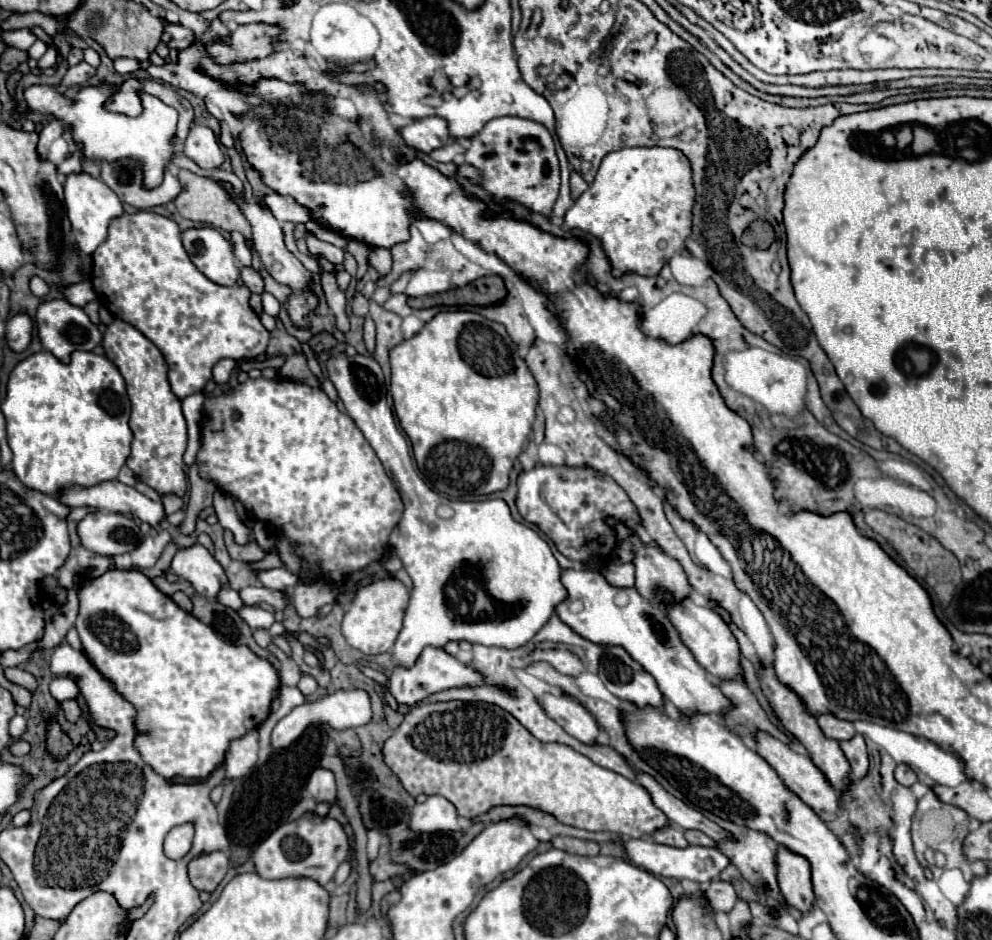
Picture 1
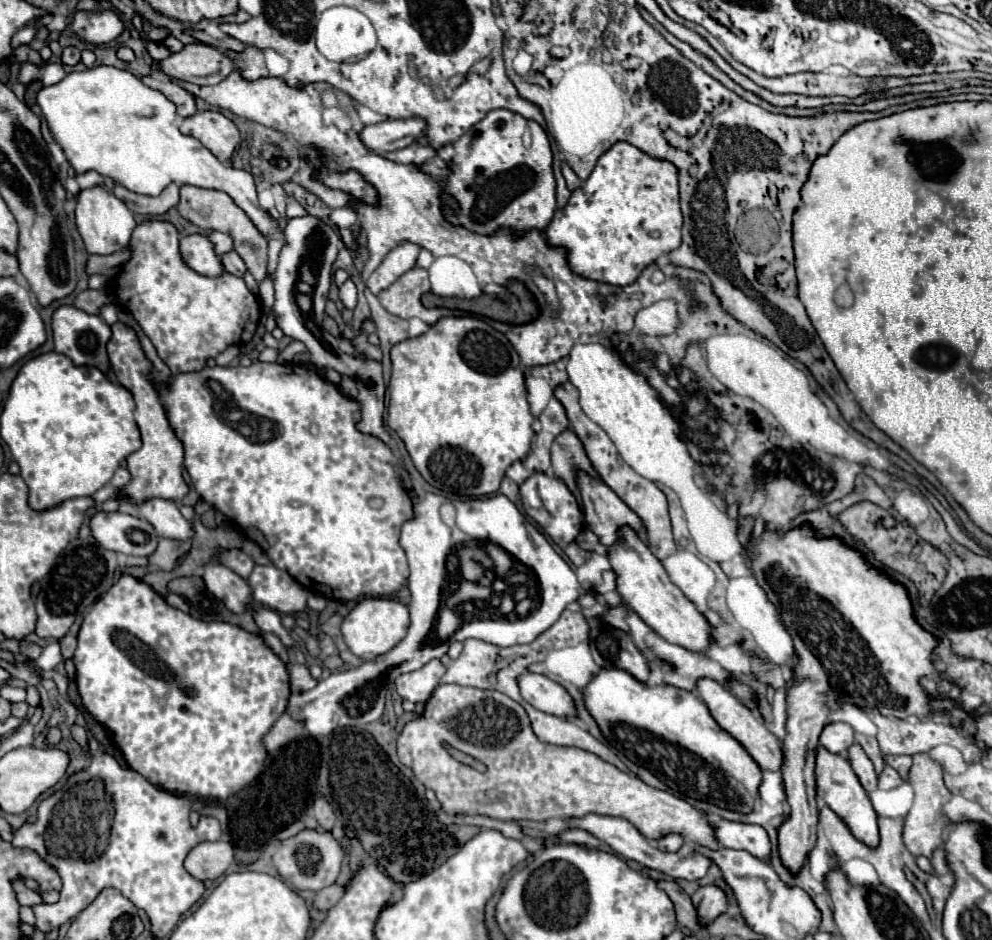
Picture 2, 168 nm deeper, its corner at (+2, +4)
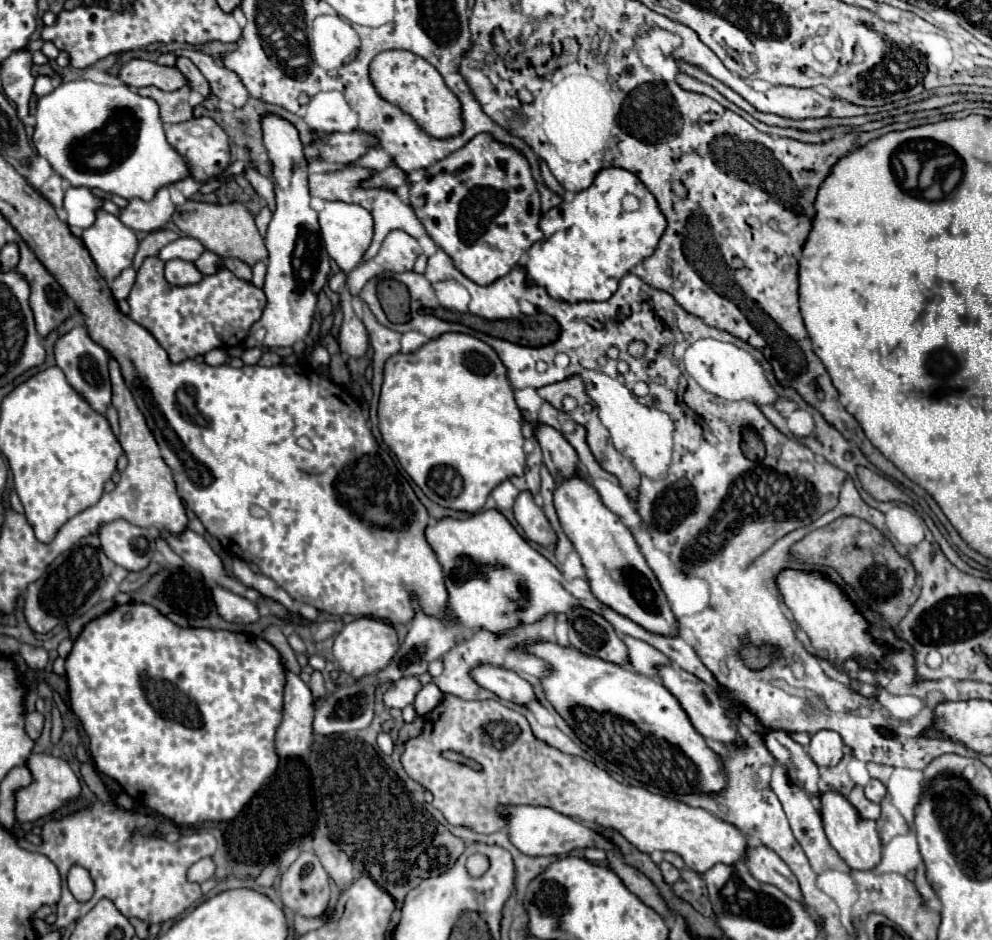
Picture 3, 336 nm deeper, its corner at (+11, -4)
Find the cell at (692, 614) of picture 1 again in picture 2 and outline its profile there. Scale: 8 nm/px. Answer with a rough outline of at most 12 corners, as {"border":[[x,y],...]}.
{"border":[[635,529],[607,547],[621,599],[665,641],[701,653],[709,621]]}

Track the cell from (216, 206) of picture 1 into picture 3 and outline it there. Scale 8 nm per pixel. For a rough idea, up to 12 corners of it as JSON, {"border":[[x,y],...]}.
{"border":[[188,199],[172,221],[222,259],[268,251],[240,203]]}

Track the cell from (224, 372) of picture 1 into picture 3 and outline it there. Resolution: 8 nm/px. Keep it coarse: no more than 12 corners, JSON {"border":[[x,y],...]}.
{"border":[[212,349],[204,361],[212,367],[228,363],[224,349]]}

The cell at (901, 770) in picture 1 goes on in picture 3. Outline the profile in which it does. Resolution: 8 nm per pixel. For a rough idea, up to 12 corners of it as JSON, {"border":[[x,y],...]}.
{"border":[[870,779],[864,793],[870,801],[880,803],[886,787],[878,779]]}

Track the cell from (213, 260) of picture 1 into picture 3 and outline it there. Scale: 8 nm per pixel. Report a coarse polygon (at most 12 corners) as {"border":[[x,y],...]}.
{"border":[[172,259],[166,263],[166,281],[192,285],[202,273],[192,261]]}

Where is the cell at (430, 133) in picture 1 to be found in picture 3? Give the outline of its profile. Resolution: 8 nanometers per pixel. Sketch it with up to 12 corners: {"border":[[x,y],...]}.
{"border":[[364,131],[312,143],[328,163],[354,163],[376,147]]}

